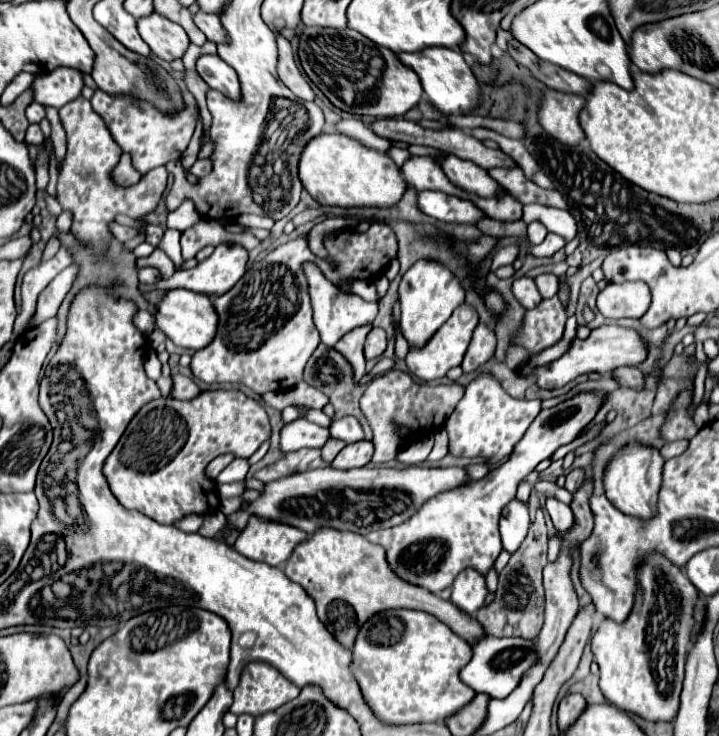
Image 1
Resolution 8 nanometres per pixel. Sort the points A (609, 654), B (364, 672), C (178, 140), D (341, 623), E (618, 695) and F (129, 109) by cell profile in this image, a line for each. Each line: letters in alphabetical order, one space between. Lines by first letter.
A E
B
C F
D

